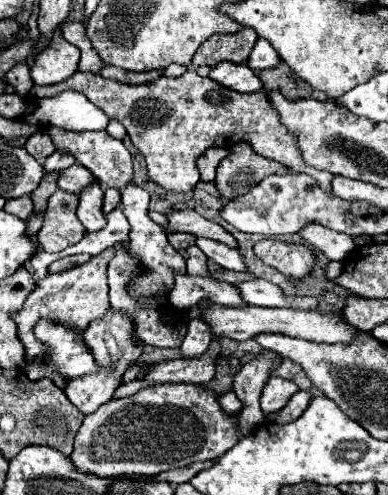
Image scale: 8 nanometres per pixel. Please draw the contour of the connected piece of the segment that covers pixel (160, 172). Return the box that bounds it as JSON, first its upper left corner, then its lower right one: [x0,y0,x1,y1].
[29,69,333,191]

